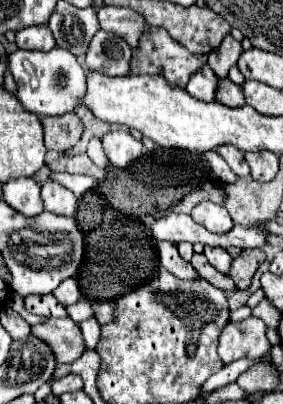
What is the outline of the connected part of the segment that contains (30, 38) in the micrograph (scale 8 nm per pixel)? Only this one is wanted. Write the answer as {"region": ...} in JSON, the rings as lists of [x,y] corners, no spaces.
{"region":[[[32,25],[16,33],[16,45],[18,49],[38,49],[38,51],[50,51],[54,49],[54,37],[52,31],[46,25]]]}

